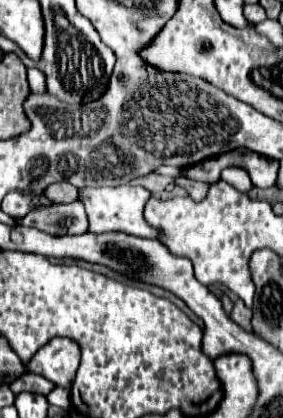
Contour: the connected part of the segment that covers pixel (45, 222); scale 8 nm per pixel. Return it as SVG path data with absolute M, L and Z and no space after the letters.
M81 201L67 205L47 205L29 211L29 221L19 221L21 225L35 227L49 235L81 235L87 231L89 221Z

